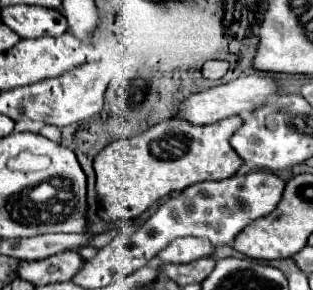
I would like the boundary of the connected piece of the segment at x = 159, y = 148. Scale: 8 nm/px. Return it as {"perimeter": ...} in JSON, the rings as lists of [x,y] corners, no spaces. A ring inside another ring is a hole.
{"perimeter":[[[229,117],[225,121],[217,121],[211,125],[191,125],[181,119],[165,119],[137,137],[119,139],[107,145],[95,157],[93,163],[97,175],[97,193],[105,207],[105,217],[139,217],[165,195],[187,189],[205,179],[227,179],[235,175],[237,169],[243,165],[243,159],[233,151],[229,139],[241,125],[243,125],[241,117]]]}

